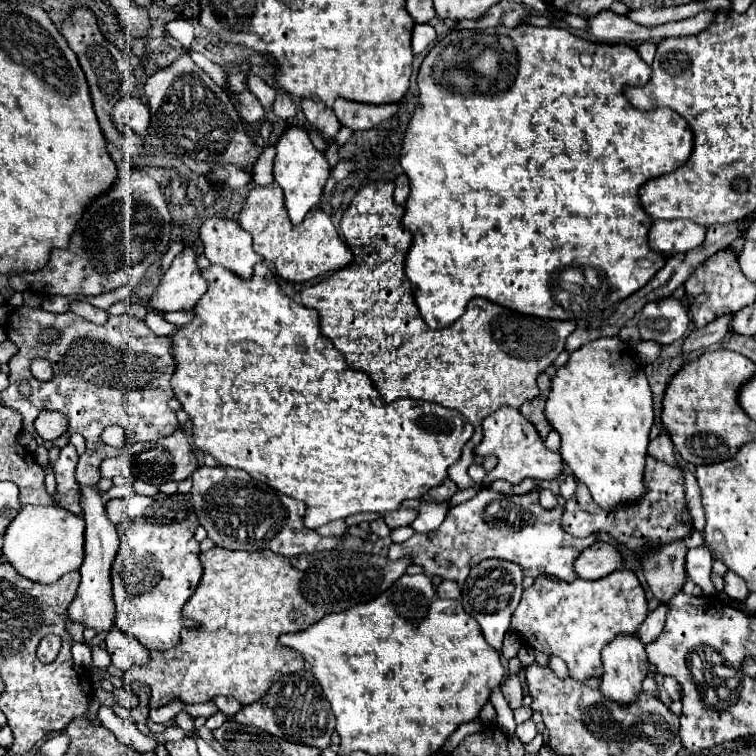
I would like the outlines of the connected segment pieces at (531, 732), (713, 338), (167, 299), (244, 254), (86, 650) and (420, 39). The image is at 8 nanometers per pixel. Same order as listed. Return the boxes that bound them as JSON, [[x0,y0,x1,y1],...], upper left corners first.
[[516,719,536,743],[684,313,734,353],[150,249,208,313],[200,217,262,277],[72,642,92,667],[412,24,436,55]]

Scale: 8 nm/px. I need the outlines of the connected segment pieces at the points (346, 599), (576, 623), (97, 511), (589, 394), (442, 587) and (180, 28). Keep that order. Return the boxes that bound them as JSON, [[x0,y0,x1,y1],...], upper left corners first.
[[124,549,412,709],[512,569,646,681],[68,485,118,631],[544,335,654,509],[436,581,460,599],[165,19,194,48]]

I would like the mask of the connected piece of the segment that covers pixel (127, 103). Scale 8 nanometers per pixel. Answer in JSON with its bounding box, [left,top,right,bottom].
[112,97,150,135]

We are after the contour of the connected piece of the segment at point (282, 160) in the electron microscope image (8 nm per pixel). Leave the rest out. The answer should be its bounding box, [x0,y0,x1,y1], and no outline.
[274,125,330,225]

